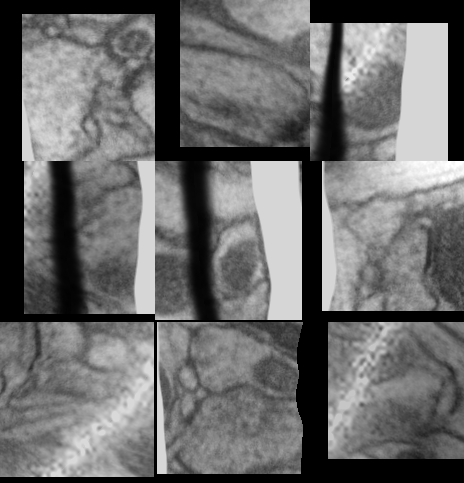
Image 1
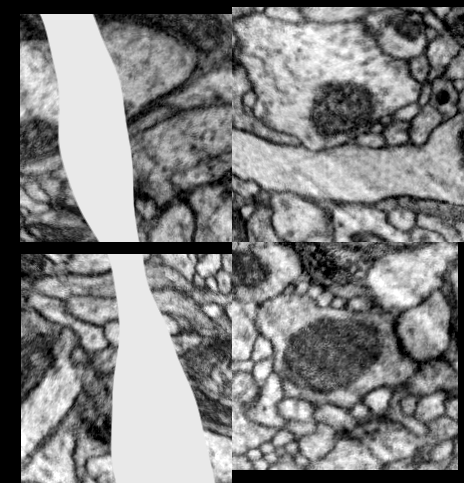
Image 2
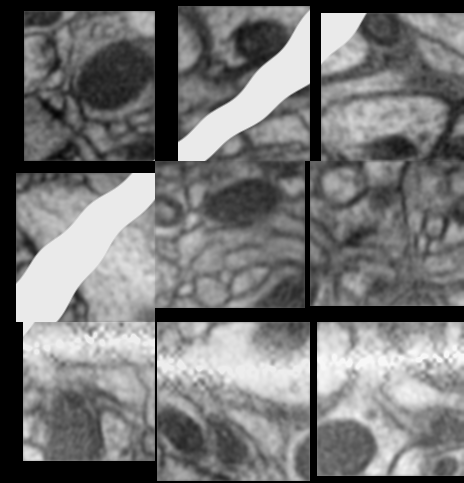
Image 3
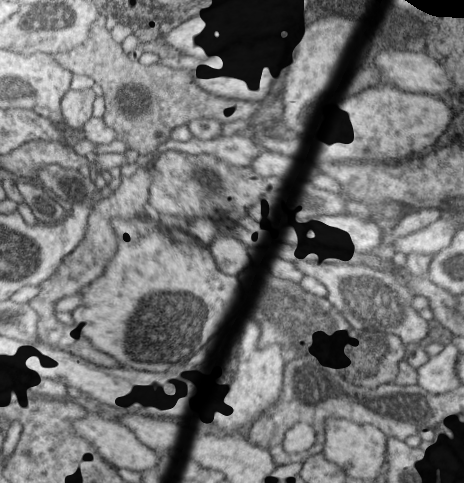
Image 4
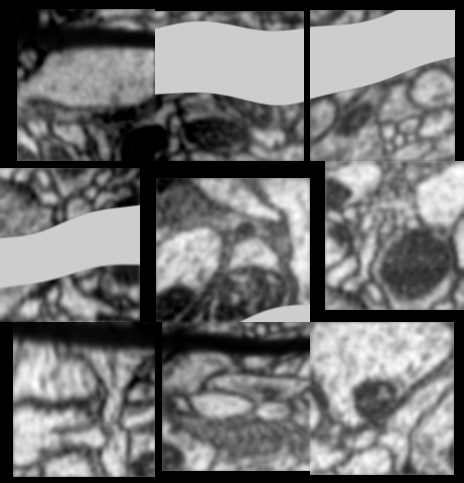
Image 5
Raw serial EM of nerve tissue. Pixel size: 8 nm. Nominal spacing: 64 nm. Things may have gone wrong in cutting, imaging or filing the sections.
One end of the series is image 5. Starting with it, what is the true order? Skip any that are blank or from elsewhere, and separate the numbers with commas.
5, 3, 1, 2, 4

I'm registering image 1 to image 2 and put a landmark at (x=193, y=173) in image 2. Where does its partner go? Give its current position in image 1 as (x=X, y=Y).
(x=217, y=115)

